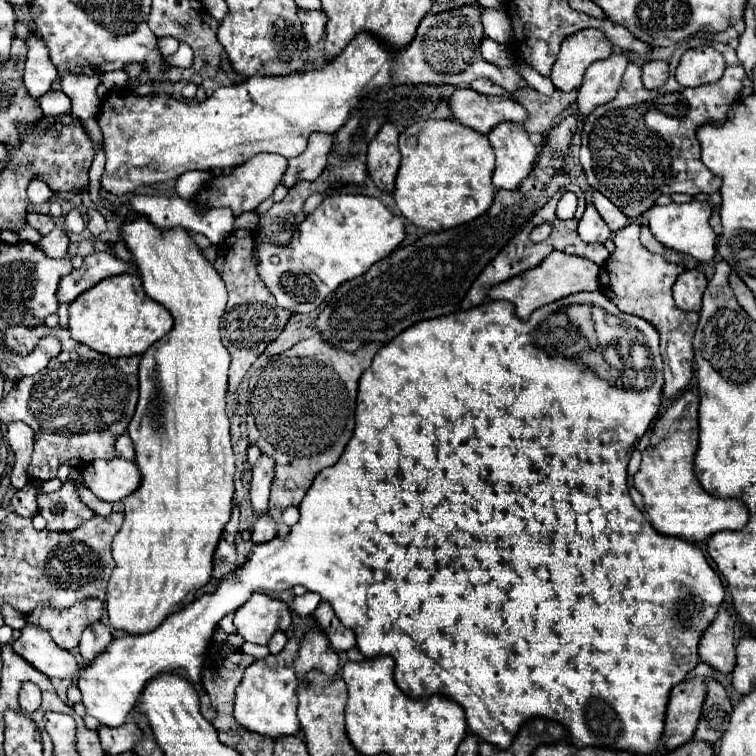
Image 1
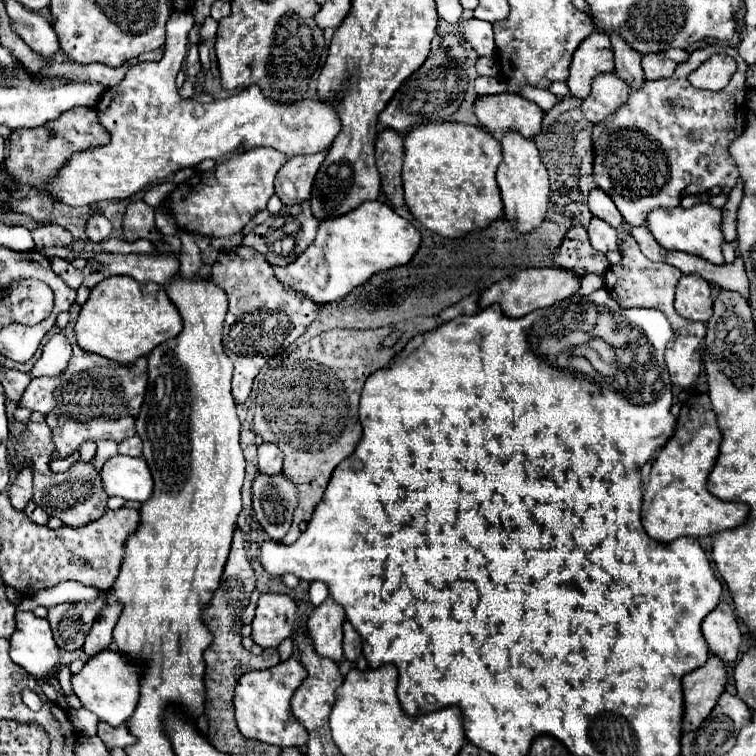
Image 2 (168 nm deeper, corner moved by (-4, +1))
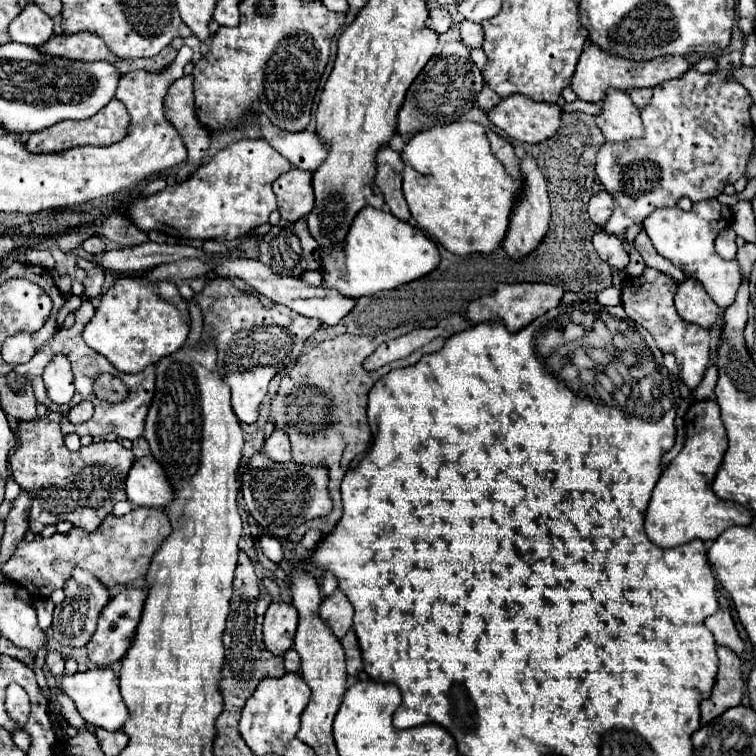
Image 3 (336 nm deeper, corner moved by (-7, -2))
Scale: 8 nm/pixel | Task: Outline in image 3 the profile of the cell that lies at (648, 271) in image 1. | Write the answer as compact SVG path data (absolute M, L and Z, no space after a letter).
M646 269L642 277L630 279L622 289L622 305L628 313L628 319L640 323L656 341L658 349L662 353L672 353L676 357L680 377L688 385L688 389L696 389L704 377L704 371L710 361L710 335L704 327L686 323L676 313L674 307L674 293L676 293L676 281L656 269Z

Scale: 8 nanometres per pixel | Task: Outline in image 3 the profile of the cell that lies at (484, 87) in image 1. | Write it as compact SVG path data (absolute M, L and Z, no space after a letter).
M484 85L480 95L478 95L478 107L484 109L484 111L490 111L498 101L500 101L500 97L488 85Z

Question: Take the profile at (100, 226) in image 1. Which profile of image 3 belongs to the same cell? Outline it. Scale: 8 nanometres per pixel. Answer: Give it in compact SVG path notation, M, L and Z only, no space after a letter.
M90 237L90 239L86 239L86 241L82 243L82 247L84 247L84 251L90 253L90 255L104 253L104 249L106 249L106 245L104 245L104 241L102 241L100 237Z

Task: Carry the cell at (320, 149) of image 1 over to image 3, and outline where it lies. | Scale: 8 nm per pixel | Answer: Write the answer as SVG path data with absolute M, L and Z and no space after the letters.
M290 169L274 181L274 195L278 199L278 213L284 221L298 221L308 217L314 209L312 173Z

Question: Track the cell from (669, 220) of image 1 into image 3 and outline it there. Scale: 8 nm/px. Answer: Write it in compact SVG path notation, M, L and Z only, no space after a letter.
M718 199L698 201L692 205L690 211L682 211L678 207L656 209L644 219L644 231L648 233L658 255L662 255L664 259L668 259L676 267L680 267L688 279L700 281L702 287L706 289L706 293L722 309L732 305L736 291L742 283L738 261L736 259L726 261L714 249L714 239L730 223L730 219L732 219L730 209L726 205L722 205Z

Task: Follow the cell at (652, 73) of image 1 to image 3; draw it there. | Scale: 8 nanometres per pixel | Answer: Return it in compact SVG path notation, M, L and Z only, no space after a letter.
M586 43L582 55L580 55L580 61L578 61L578 67L576 67L576 73L572 77L572 89L574 93L582 99L582 101L592 101L592 103L600 103L604 101L606 97L606 91L612 87L612 89L618 89L618 91L630 91L634 87L656 87L658 83L662 81L668 81L668 79L676 79L680 77L682 73L686 73L690 67L692 67L694 59L690 57L656 57L652 61L644 61L644 63L636 63L636 61L630 61L630 59L624 59L624 57L612 57L610 53L606 51L600 51L596 45L592 43Z

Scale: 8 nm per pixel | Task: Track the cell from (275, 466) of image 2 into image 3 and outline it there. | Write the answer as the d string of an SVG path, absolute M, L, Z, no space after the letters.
M274 429L270 437L266 437L264 443L264 453L274 459L274 461L290 461L290 441L288 441L288 433L284 429Z

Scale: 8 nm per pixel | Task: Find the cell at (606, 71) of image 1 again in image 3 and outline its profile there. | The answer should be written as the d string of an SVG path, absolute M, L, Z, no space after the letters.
M610 89L602 101L602 113L596 115L596 125L608 143L624 143L644 135L640 113L628 93Z

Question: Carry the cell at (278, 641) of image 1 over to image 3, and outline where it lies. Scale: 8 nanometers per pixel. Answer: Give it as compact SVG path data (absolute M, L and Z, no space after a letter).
M288 649L284 653L284 667L290 673L300 673L300 657L298 657L298 653L294 649Z

